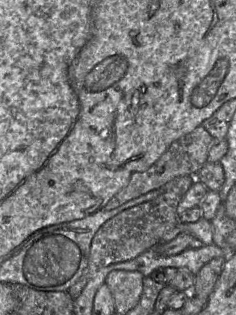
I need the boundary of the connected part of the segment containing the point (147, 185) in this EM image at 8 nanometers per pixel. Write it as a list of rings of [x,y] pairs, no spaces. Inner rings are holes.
[[[202,125],[174,141],[151,167],[146,171],[136,173],[129,183],[109,200],[104,209],[111,210],[117,208],[129,200],[163,187],[175,178],[185,175],[194,175],[196,178],[196,174],[200,169],[209,162],[208,153],[213,142],[214,138]]]

